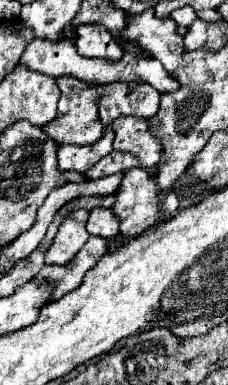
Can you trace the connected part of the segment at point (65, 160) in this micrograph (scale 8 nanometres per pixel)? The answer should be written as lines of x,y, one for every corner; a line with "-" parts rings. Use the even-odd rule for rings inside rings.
107,128
101,140
89,146
75,146
75,144
65,144
59,146
57,160
59,160
59,170
75,170
79,174
85,174
97,160
101,160
105,154
113,150
113,130

